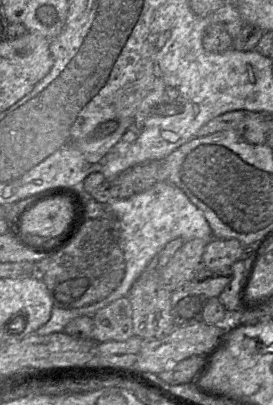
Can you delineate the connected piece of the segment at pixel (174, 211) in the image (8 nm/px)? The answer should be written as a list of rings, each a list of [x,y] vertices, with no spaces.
[[[158,182],[148,190],[126,199],[110,200],[105,206],[107,214],[112,215],[118,221],[117,241],[125,260],[125,273],[121,283],[108,297],[93,304],[72,309],[53,306],[50,319],[35,332],[38,335],[63,332],[65,326],[74,318],[93,316],[111,302],[128,296],[134,282],[168,242],[176,238],[184,240],[213,238],[212,230],[203,213],[181,189],[167,182]]]

